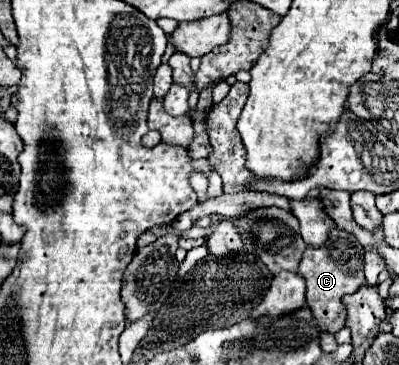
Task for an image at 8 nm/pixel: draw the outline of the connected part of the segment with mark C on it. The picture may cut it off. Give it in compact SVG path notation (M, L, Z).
M338 225L330 229L330 237L322 247L310 247L310 245L306 247L298 273L306 279L306 303L312 309L312 315L322 331L336 333L344 327L346 309L342 305L342 297L346 293L354 293L364 283L362 257L364 257L364 247L358 243L358 239L352 233L338 229Z

